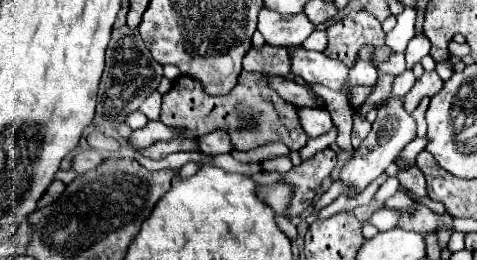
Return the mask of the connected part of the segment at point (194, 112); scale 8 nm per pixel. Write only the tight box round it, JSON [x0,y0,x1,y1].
[160,71,308,151]

